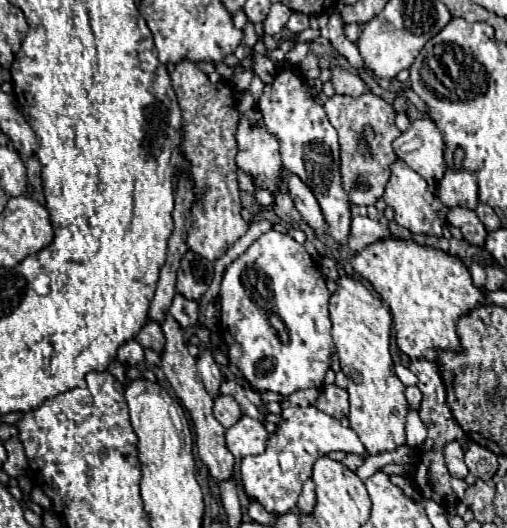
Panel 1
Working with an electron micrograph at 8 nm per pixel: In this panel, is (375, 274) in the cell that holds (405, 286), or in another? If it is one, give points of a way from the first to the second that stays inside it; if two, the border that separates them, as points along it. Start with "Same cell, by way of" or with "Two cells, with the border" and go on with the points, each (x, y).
Same cell, by way of (390, 280)

